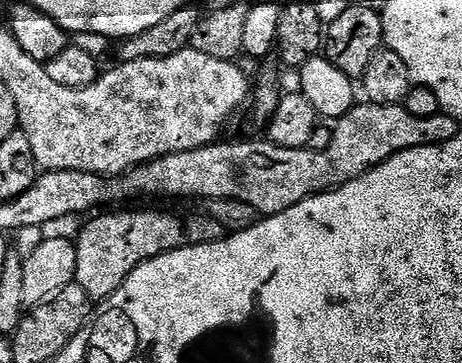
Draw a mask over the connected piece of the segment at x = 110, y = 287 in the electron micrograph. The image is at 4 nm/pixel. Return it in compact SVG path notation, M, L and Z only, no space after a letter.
M110 212L91 218L96 220L89 221L79 240L74 241L77 250L75 283L95 302L102 302L112 296L127 281L129 274L137 270L137 266L184 247L186 240L183 239L187 236L182 222L167 212Z

